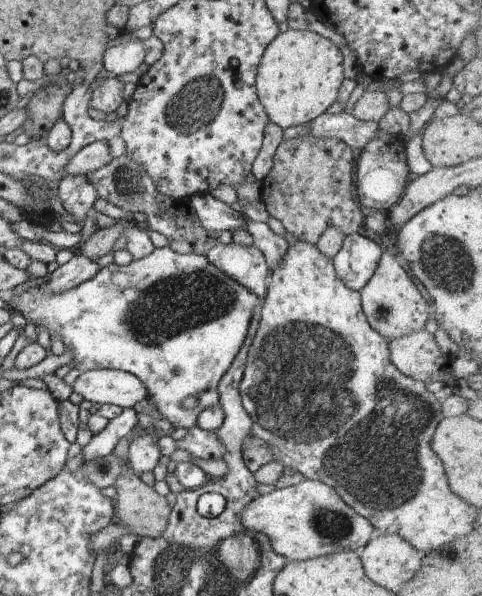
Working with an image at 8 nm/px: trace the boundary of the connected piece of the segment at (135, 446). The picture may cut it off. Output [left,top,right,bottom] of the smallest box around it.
[127,433,161,475]

